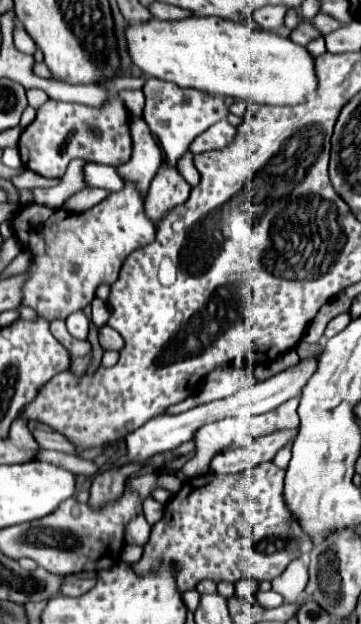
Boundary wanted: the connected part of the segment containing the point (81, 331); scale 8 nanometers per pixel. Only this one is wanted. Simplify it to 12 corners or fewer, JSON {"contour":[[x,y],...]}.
{"contour":[[82,311],[66,319],[70,335],[76,339],[88,337],[90,321]]}

